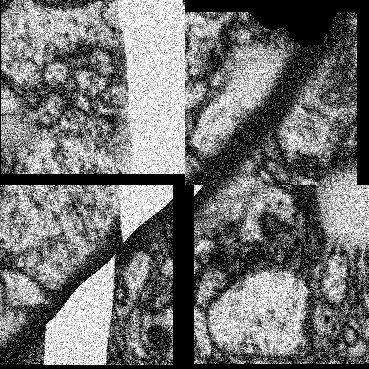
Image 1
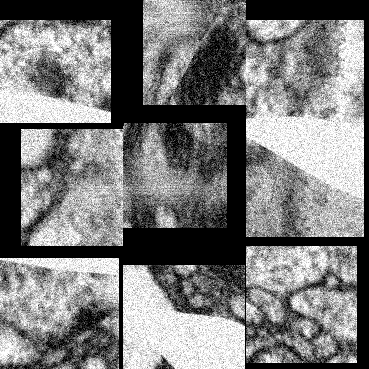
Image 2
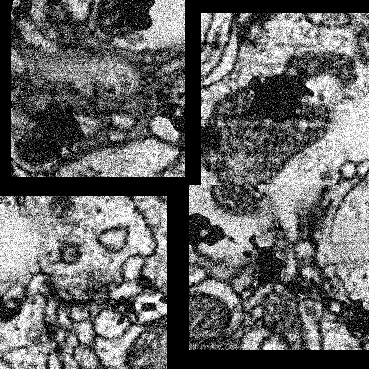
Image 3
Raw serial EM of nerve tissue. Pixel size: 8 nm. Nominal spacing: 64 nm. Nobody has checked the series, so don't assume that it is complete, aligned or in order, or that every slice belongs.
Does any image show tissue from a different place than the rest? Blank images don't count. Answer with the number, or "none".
3

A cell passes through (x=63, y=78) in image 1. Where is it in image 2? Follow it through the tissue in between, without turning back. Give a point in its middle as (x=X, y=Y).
(x=274, y=310)

